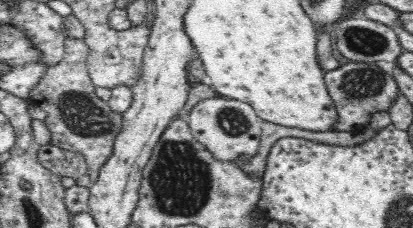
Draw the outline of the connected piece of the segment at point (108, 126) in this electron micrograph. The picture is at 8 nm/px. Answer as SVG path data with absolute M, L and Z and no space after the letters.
M67 38L64 45L64 57L56 65L50 66L40 83L33 89L32 104L44 110L48 117L45 119L46 126L51 132L51 144L56 147L76 152L85 157L89 178L96 182L99 170L110 157L116 135L120 133L123 115L115 113L108 102L99 99L95 92L94 84L89 76L87 68L87 57L89 56L88 46L83 39Z

